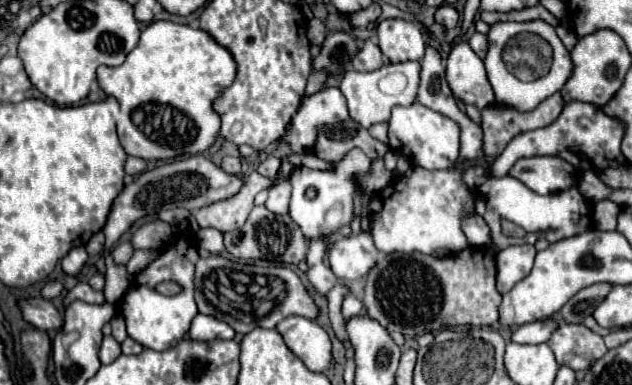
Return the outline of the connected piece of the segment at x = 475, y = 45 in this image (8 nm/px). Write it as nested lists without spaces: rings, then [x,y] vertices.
[[[475,33],[475,35],[469,39],[469,45],[471,45],[471,49],[473,49],[481,59],[487,55],[487,37],[485,37],[485,35]]]

